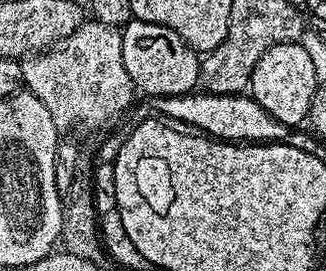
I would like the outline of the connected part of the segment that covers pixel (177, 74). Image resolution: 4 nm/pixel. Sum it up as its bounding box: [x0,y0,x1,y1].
[121,18,201,97]

